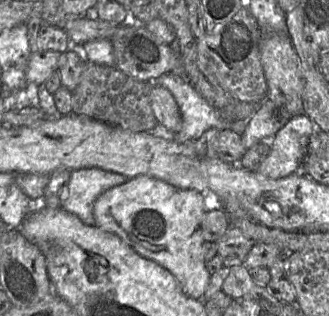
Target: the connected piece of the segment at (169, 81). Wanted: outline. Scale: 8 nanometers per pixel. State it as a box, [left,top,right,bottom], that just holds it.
[151,74,249,143]

